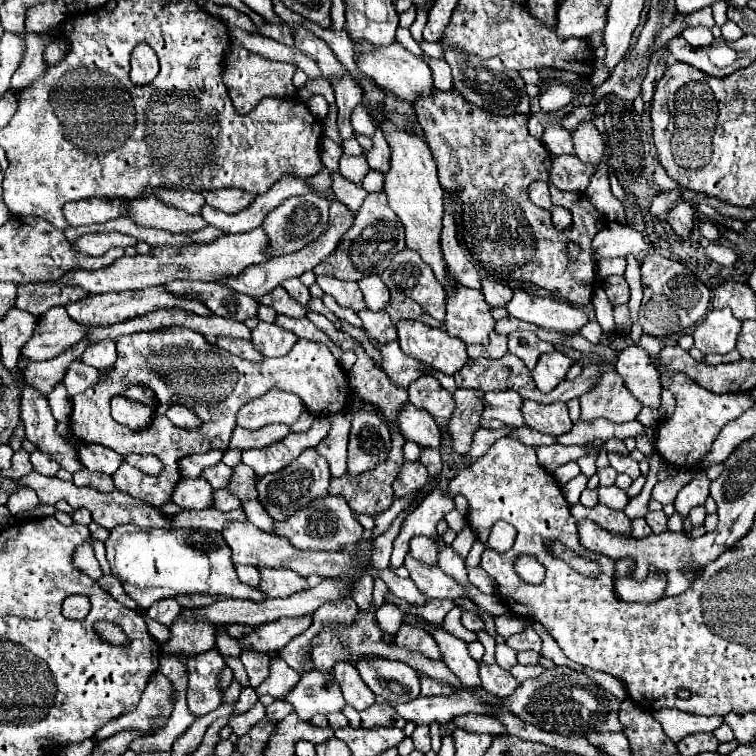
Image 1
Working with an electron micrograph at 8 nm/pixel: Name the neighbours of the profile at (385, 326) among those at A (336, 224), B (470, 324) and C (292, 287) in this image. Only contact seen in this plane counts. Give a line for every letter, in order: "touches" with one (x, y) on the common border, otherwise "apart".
A: apart
B: apart
C: apart

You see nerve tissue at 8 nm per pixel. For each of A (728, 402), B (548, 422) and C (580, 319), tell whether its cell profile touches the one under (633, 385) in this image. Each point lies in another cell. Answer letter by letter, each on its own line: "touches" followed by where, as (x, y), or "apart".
A: touches (660, 379)
B: apart
C: apart

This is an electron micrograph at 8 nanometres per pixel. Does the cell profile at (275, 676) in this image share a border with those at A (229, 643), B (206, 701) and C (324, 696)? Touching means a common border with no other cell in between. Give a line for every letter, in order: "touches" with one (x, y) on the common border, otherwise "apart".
A: apart
B: apart
C: touches (293, 687)

